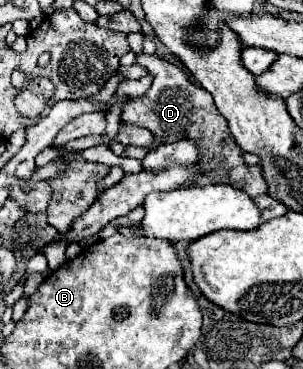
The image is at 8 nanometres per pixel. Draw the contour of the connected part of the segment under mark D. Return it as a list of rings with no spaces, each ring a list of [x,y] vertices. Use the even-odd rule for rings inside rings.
[[[139,53],[135,57],[135,63],[143,65],[153,75],[153,83],[145,95],[135,97],[123,105],[121,123],[145,127],[155,137],[163,139],[163,143],[177,143],[181,139],[191,139],[197,143],[201,157],[209,157],[209,159],[219,157],[223,143],[229,139],[229,127],[225,117],[217,111],[211,95],[203,87],[191,83],[177,65],[157,55]],[[191,101],[195,103],[191,105]]]

